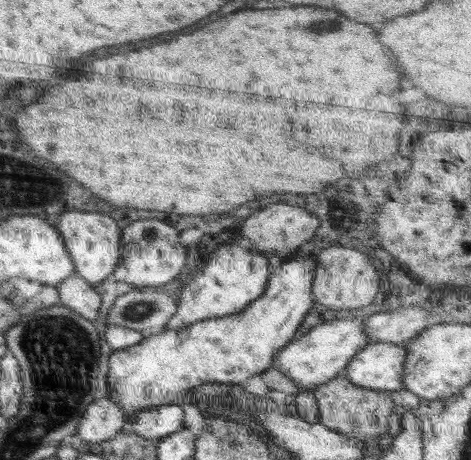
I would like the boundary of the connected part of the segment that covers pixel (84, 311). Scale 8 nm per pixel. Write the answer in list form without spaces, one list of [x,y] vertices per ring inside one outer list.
[[[74,273],[55,286],[59,304],[94,322],[100,310],[101,296],[94,285]]]

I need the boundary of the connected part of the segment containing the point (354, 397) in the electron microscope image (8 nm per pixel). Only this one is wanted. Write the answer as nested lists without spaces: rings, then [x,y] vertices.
[[[340,374],[315,387],[313,393],[319,406],[319,422],[346,438],[366,441],[368,438],[376,438],[387,433],[388,418],[395,404],[386,391],[356,386],[347,376]]]

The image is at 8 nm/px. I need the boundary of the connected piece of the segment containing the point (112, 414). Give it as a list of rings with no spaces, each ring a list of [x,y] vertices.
[[[106,395],[87,406],[74,435],[79,434],[90,444],[110,440],[122,430],[125,430],[125,414],[121,406]]]

